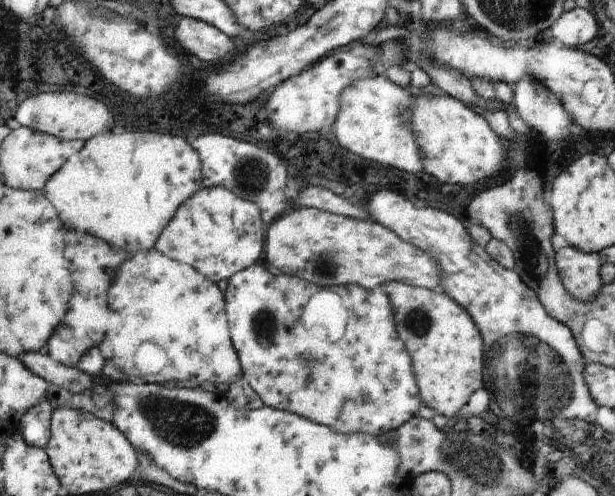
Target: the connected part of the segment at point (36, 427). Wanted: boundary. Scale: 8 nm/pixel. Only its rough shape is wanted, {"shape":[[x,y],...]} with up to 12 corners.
{"shape":[[45,397],[16,427],[30,445],[46,450],[53,410]]}

